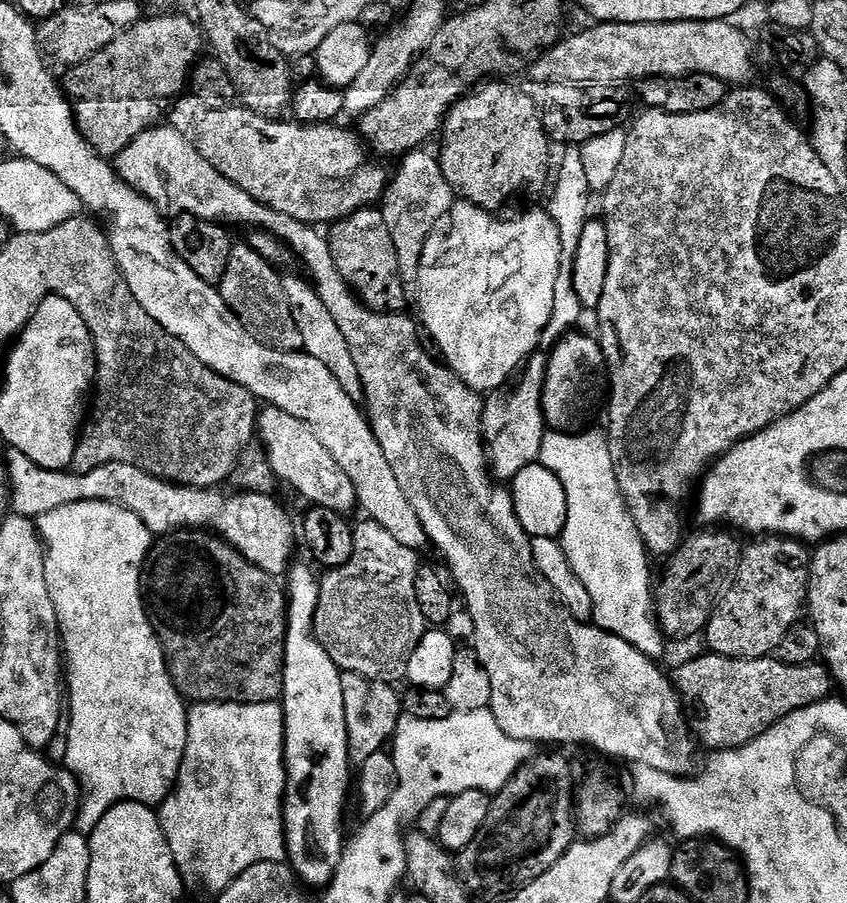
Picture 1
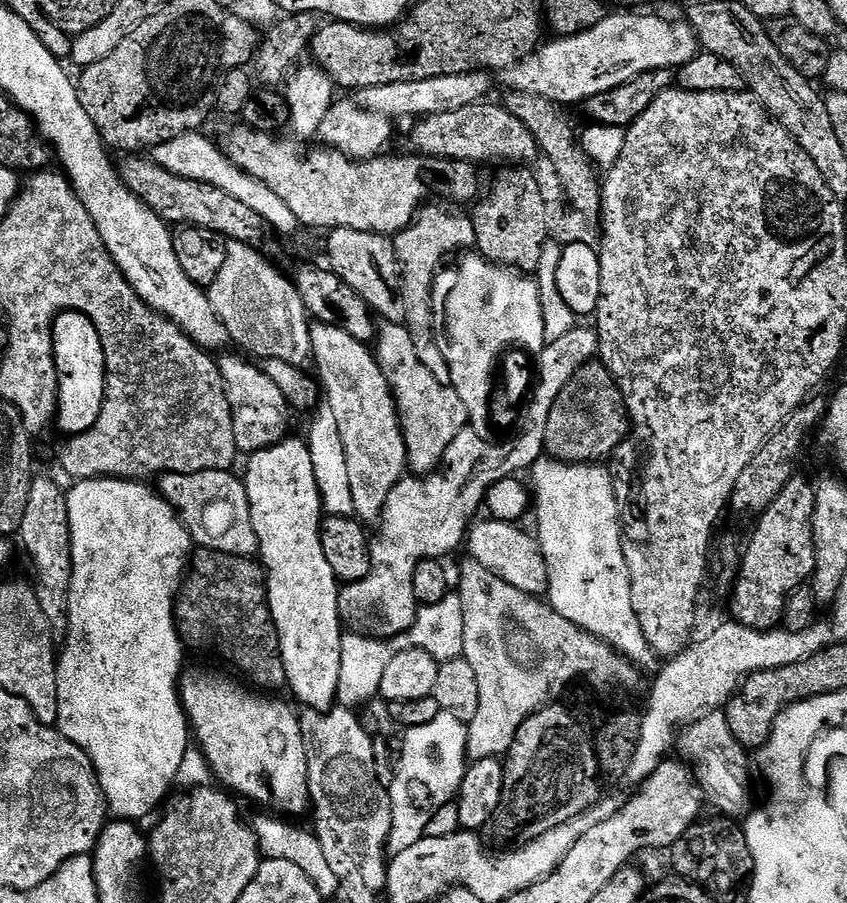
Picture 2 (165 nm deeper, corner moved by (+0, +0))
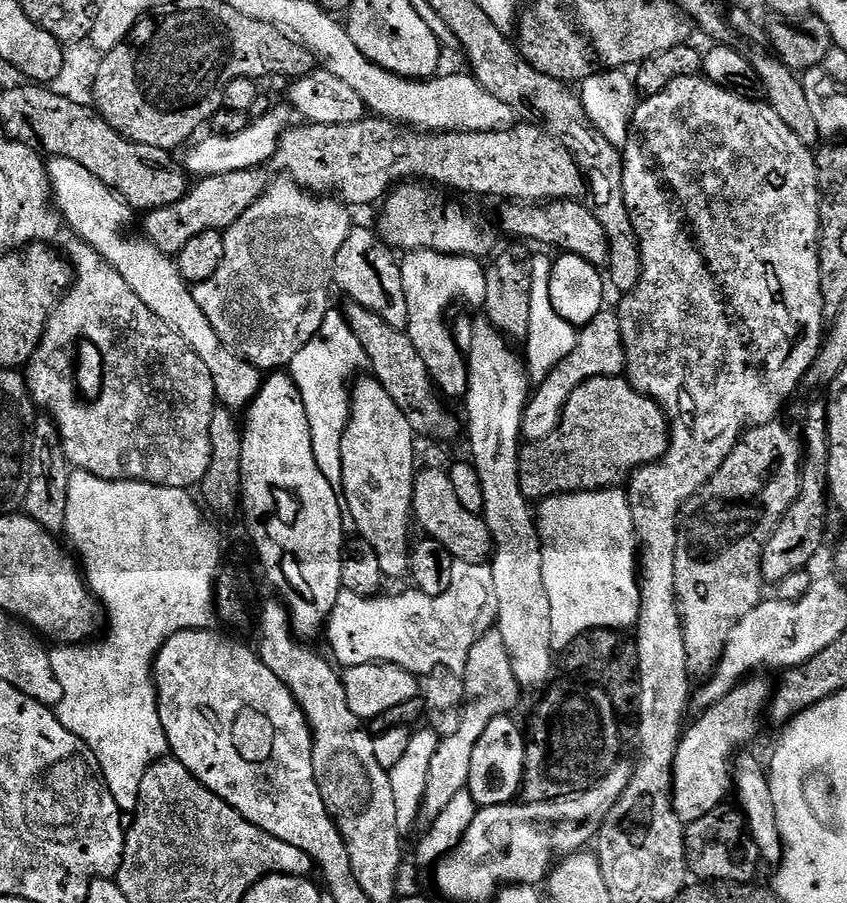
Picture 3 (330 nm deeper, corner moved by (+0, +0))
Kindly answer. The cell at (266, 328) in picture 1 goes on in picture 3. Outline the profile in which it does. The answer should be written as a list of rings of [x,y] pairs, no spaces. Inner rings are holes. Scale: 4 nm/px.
[[[287,175],[277,177],[254,206],[225,229],[221,265],[213,278],[195,285],[192,291],[222,344],[262,372],[289,367],[298,350],[321,329],[322,319],[330,310],[328,300],[335,281],[337,254],[354,226],[351,209],[339,199],[308,193]]]

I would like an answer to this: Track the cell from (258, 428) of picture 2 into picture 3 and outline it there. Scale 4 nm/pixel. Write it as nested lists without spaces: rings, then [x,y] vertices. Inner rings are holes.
[[[51,157],[46,164],[48,180],[51,182],[53,205],[63,218],[65,225],[73,235],[86,241],[92,249],[106,262],[110,262],[118,274],[129,283],[138,298],[149,307],[154,314],[166,322],[191,346],[202,362],[206,362],[206,370],[210,370],[210,378],[214,378],[216,399],[229,410],[247,409],[253,400],[262,392],[262,372],[248,360],[236,357],[222,344],[221,338],[210,326],[202,308],[198,306],[192,294],[193,289],[181,278],[175,259],[158,250],[147,237],[128,238],[124,226],[128,225],[133,209],[104,182],[98,181],[96,175],[79,165],[74,159]]]

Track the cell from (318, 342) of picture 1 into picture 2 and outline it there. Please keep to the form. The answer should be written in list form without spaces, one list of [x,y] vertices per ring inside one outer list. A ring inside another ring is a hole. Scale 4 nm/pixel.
[[[319,322],[313,323],[311,330],[311,359],[316,362],[320,374],[318,382],[323,399],[334,414],[334,422],[338,422],[342,450],[346,450],[355,519],[364,526],[379,525],[390,490],[404,479],[408,468],[408,451],[392,387],[386,382],[386,374],[382,374],[369,345],[358,342],[358,338],[350,338],[346,330]]]

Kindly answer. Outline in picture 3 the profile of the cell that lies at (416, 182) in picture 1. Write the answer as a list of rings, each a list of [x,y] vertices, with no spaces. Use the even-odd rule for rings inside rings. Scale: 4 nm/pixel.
[[[419,248],[417,252],[403,253],[400,269],[402,290],[406,294],[406,331],[410,342],[414,342],[422,362],[426,362],[426,370],[432,375],[433,385],[445,397],[448,395],[450,399],[459,401],[468,394],[468,361],[456,343],[450,320],[448,324],[448,307],[455,300],[465,300],[473,304],[476,310],[483,309],[486,298],[485,265],[475,256],[455,256]]]

